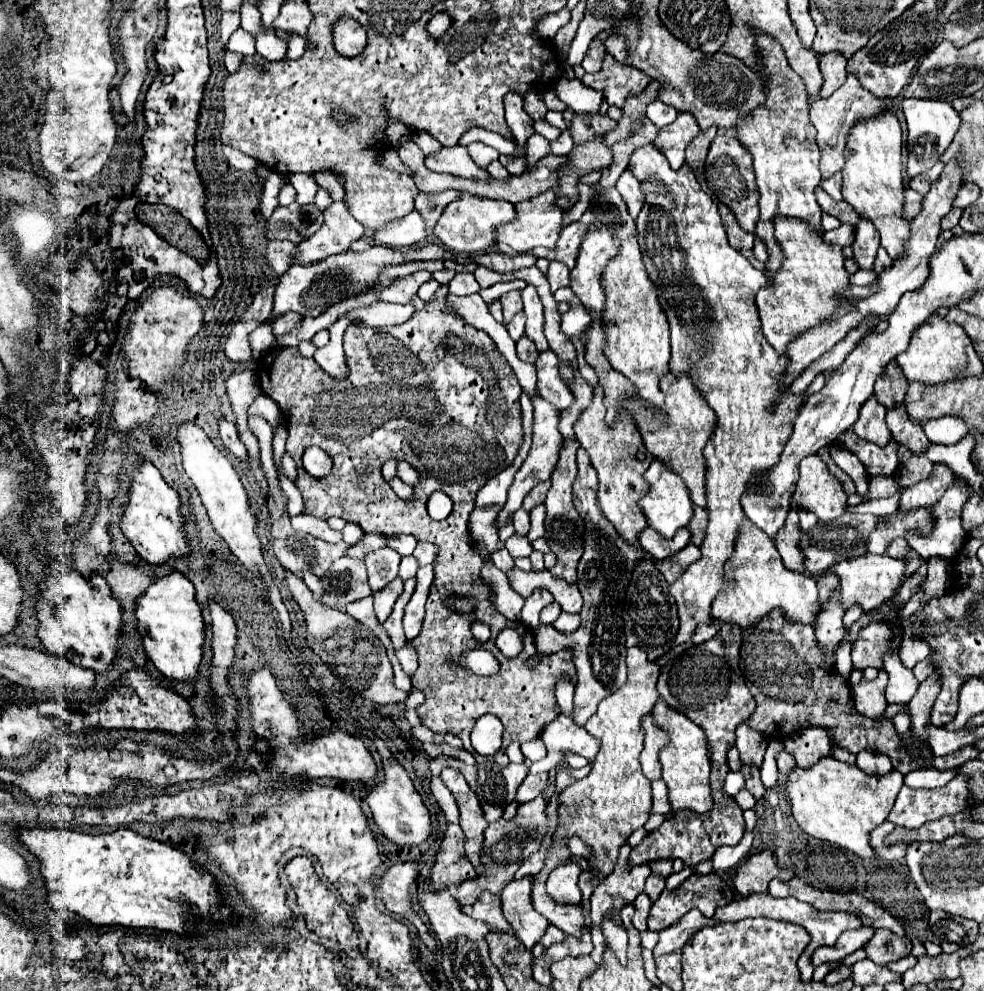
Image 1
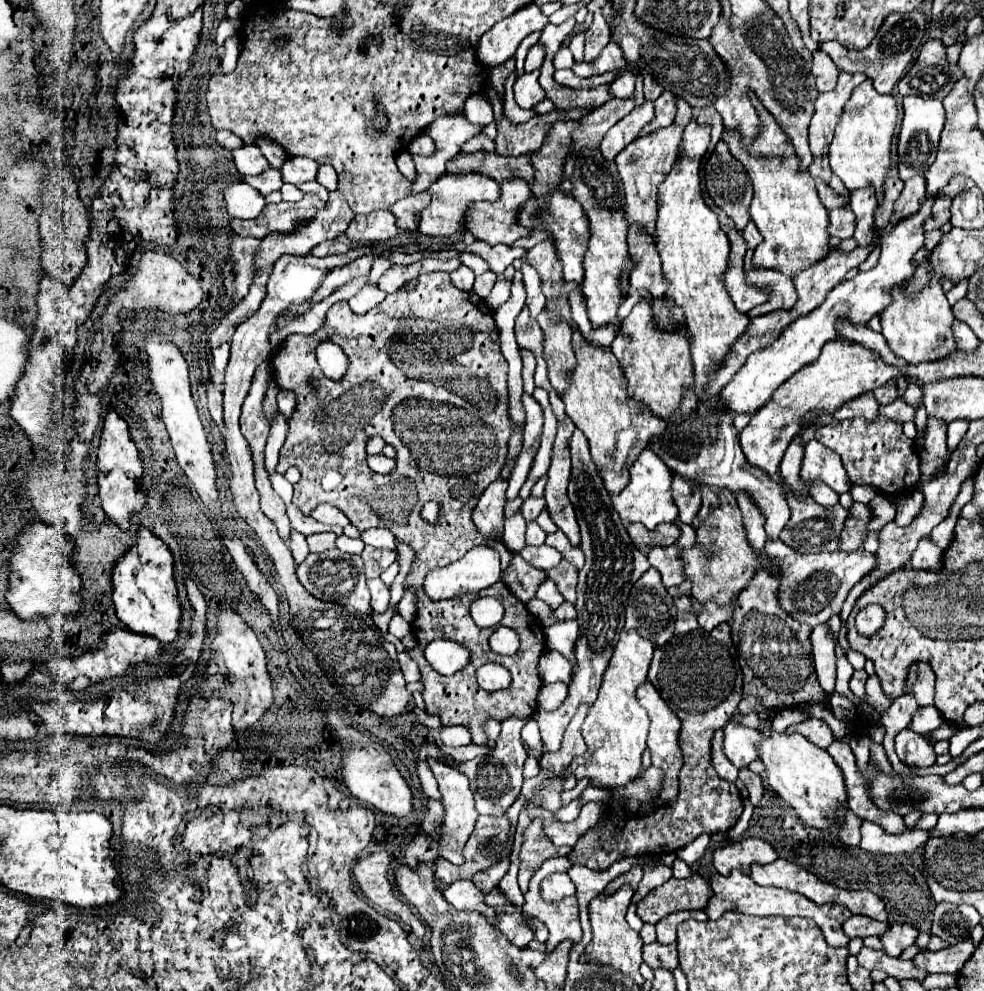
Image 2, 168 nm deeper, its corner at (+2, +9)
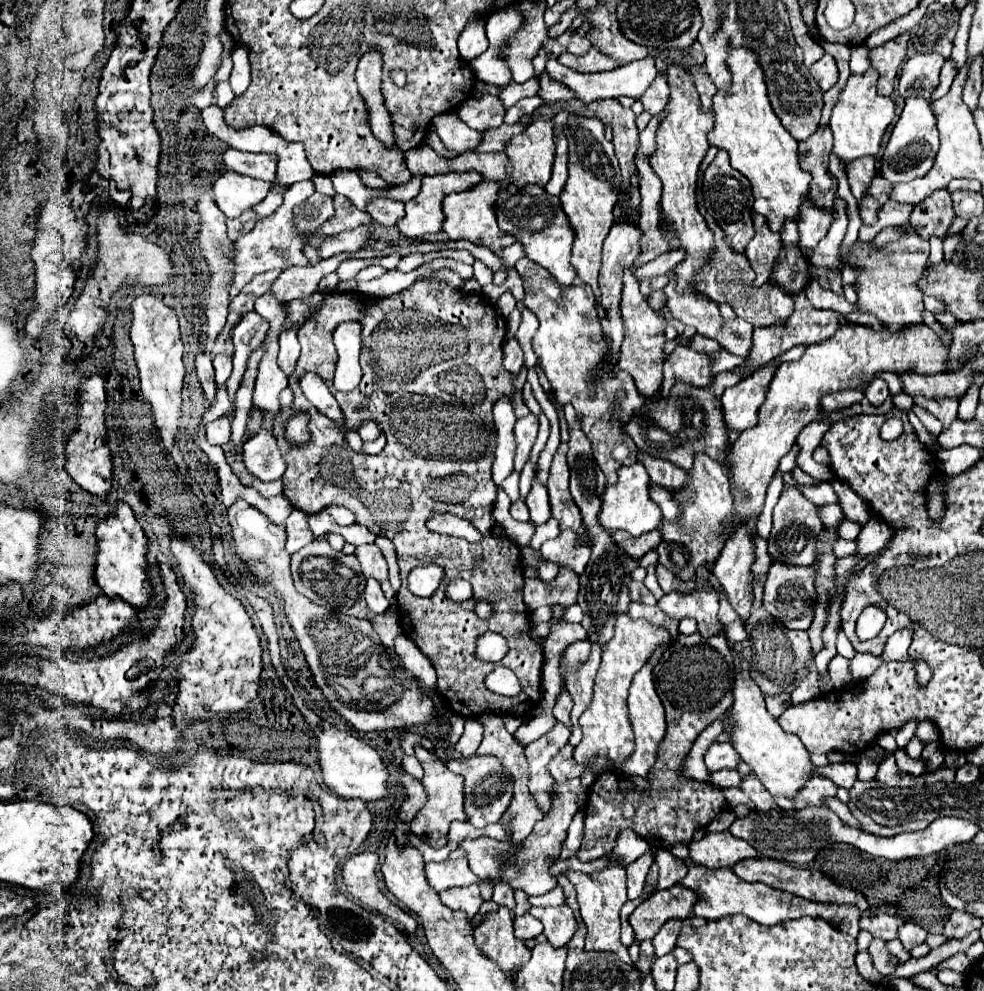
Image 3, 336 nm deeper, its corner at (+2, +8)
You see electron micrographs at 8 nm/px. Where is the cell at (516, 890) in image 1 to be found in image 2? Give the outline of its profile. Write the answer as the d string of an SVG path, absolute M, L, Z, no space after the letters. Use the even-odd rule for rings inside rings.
M493 888L487 896L485 896L485 904L491 906L495 910L495 928L517 948L527 948L527 944L535 938L533 930L529 926L525 926L525 916L521 914L521 910L517 910L515 906L511 906L507 902L507 898L501 894L499 888Z

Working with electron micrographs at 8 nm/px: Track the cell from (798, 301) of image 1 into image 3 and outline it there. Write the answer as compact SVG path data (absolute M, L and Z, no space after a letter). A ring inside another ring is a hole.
M733 47L729 49L727 65L733 73L733 83L729 91L717 91L713 97L715 127L709 133L709 143L729 153L731 165L751 183L755 197L753 209L767 219L771 231L781 233L787 219L799 221L799 207L807 201L811 175L799 167L797 141L781 125L769 105L765 77L757 57L753 57L749 49Z

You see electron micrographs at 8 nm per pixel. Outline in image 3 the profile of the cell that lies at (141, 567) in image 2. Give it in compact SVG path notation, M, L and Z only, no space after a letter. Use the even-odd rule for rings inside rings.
M119 503L115 515L105 519L97 527L97 541L99 541L99 555L97 555L97 563L95 563L97 585L105 591L107 597L111 597L111 599L119 597L125 603L129 603L135 611L147 609L155 595L153 583L147 573L149 539L127 503Z

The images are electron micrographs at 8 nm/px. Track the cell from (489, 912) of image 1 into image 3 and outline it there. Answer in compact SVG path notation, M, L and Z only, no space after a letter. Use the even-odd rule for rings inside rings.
M469 885L469 887L451 887L439 893L441 901L453 909L453 911L465 911L469 915L469 919L473 919L483 903L481 893L479 893L479 885Z

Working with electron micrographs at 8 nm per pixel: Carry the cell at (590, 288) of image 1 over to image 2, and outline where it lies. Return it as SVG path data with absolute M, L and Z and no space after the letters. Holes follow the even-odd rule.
M553 190L553 194L545 194L545 196L535 196L535 198L529 196L529 202L521 206L521 214L517 218L521 226L529 230L543 230L549 234L549 240L555 244L557 258L563 266L563 280L581 284L583 282L583 254L589 242L589 220L583 208L571 196L563 194L561 190Z

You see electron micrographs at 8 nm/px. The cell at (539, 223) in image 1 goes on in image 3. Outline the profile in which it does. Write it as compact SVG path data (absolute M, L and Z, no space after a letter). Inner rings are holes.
M485 179L481 181L477 187L473 187L471 191L465 193L453 193L445 197L443 203L443 211L445 211L445 223L443 223L443 231L449 235L449 239L467 239L471 243L477 245L485 245L491 251L501 253L505 247L509 247L511 243L515 243L517 239L513 237L513 233L505 233L499 229L497 225L497 217L495 217L495 203L501 191L505 191L505 187L509 187L509 179L503 181L491 181Z

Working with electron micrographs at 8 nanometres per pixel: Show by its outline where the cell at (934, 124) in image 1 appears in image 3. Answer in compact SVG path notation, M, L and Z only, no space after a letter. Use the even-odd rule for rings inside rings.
M909 97L887 143L883 163L881 163L881 175L891 183L923 177L933 167L937 151L939 151L939 131L937 131L937 119L931 103L921 97Z

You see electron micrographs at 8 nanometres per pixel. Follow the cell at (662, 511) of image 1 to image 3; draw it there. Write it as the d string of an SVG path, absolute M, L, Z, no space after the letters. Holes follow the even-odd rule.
M635 463L631 467L621 467L617 485L607 485L607 489L605 489L601 525L609 531L625 529L633 537L659 529L663 523L663 513L661 513L661 507L651 499L649 491L651 491L651 479L649 479L643 463Z

